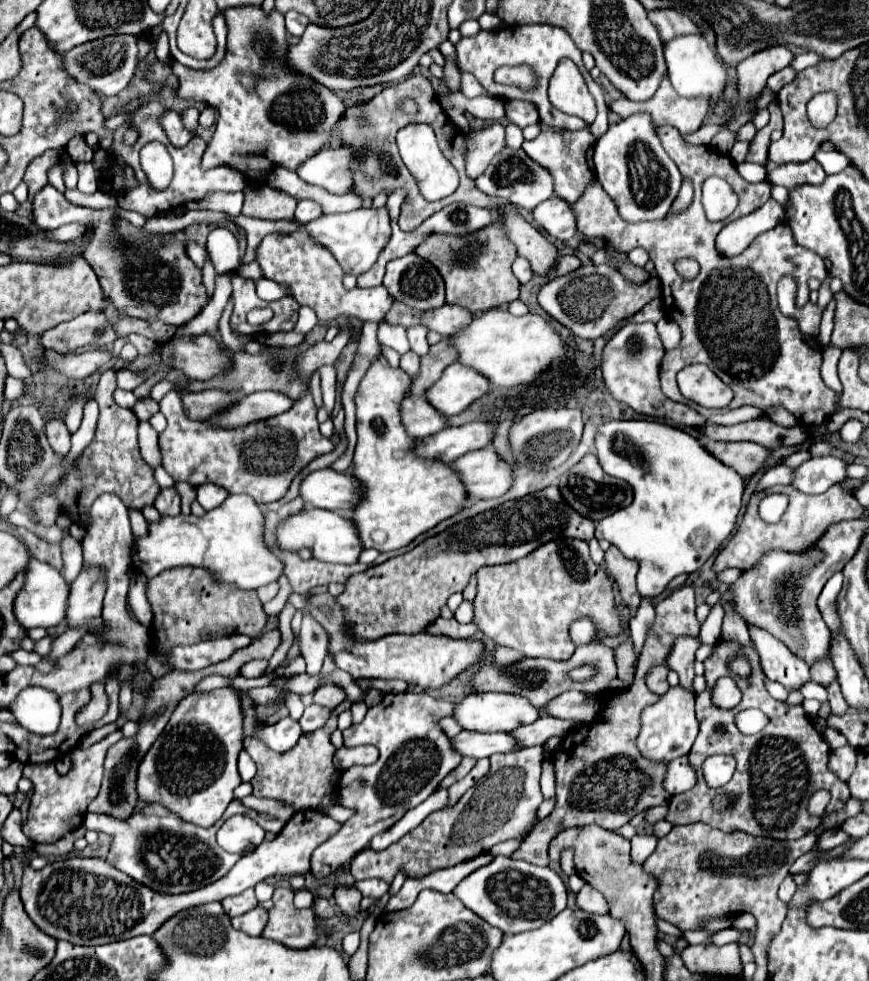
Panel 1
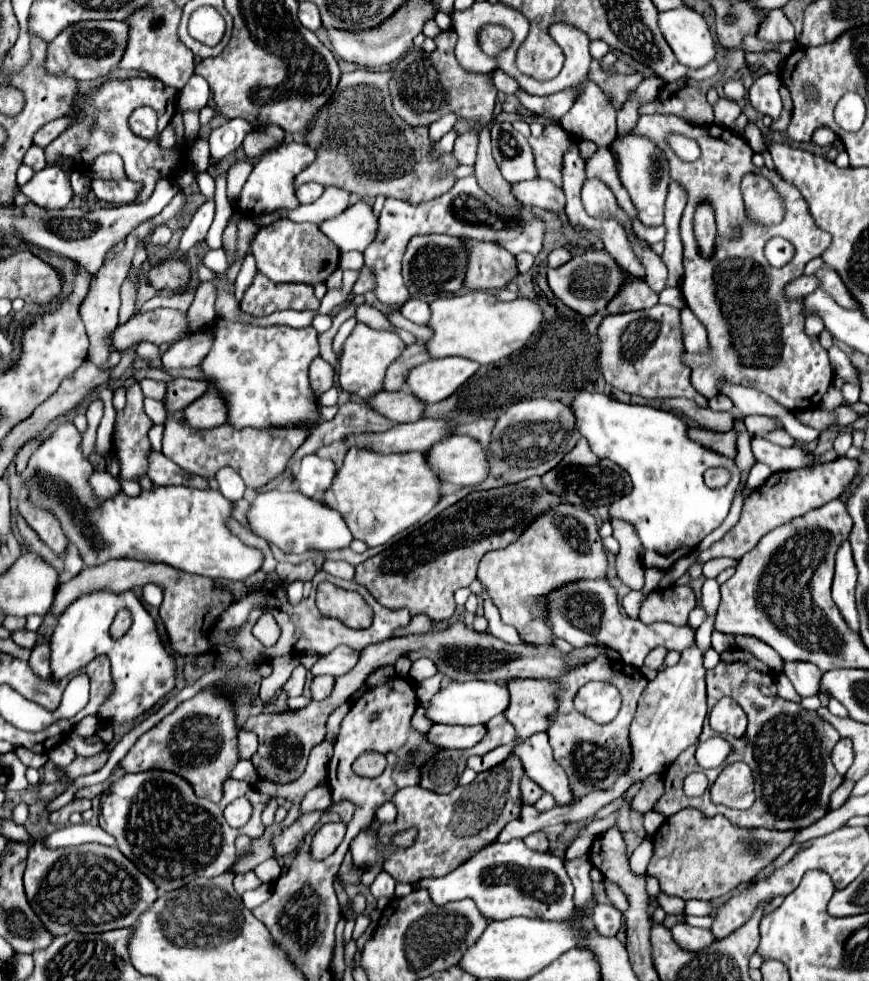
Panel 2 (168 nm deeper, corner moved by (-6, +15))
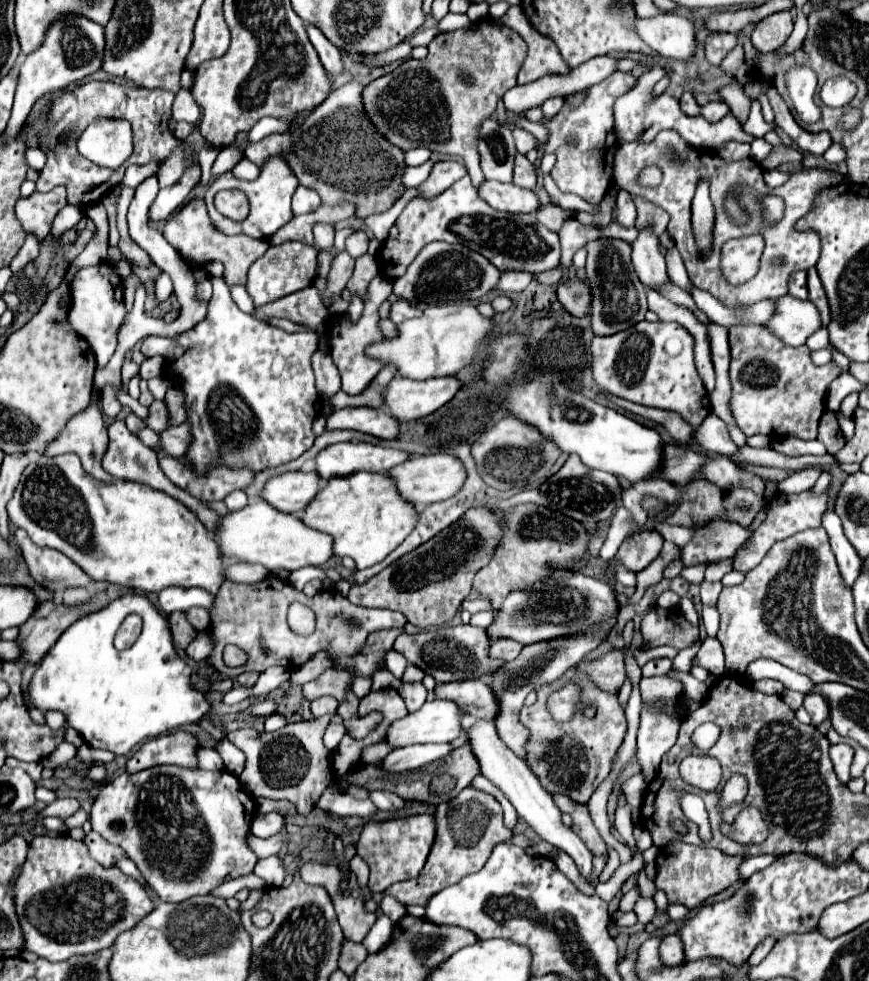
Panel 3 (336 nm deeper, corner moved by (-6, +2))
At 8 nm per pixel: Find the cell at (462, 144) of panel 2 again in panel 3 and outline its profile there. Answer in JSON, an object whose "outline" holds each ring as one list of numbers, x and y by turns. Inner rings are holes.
{"outline":[[438,161,430,173,430,177,420,185,420,191,426,199,440,195,444,189,448,189,454,181,468,175,464,165,460,161]]}

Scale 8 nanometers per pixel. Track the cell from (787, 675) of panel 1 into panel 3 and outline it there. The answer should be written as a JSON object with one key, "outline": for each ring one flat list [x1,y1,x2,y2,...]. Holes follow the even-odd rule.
{"outline":[[810,693,804,699,804,709,810,713,812,725,818,725,820,721,824,721,828,717,828,707,826,707,824,699,820,695,816,695,816,693]]}

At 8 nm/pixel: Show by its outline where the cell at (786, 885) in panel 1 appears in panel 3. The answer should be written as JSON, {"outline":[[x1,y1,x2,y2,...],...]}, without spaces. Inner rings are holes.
{"outline":[[764,937,758,945,756,945,756,949,752,951,752,955,750,955,750,959,748,959,748,963,750,965,758,965,766,955,768,955,768,951,772,949,772,945,776,943,776,939,774,937]]}

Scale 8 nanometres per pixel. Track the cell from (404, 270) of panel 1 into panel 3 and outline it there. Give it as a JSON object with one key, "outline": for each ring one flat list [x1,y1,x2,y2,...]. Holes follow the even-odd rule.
{"outline":[[444,241,428,243,416,259,410,263,404,277,394,281,394,295,416,305,436,305,436,303,448,303,448,301,478,301,482,299,500,279,500,271,480,253,464,247,464,245,450,245]]}

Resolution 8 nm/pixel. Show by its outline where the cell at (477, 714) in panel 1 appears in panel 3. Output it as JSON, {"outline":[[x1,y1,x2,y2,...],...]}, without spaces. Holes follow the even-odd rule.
{"outline":[[426,701,418,711,394,721,386,741,394,747,416,743,450,743,462,733,462,715,454,701]]}

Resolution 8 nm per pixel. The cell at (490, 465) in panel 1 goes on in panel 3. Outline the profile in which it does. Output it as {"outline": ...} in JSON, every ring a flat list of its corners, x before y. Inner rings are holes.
{"outline":[[448,453,416,455,416,457,412,457,412,461,406,461,404,465,396,465,394,469,390,469,388,475,396,481,400,495,418,507,454,497,464,487,464,481,468,477,464,463,458,457,448,455]]}

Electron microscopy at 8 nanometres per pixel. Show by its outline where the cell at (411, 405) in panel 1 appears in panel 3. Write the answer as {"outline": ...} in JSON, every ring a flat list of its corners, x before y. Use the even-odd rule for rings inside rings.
{"outline":[[348,407,336,409,328,417,326,429,356,429,382,439,394,439,400,433,400,423,396,423,394,417,384,409]]}

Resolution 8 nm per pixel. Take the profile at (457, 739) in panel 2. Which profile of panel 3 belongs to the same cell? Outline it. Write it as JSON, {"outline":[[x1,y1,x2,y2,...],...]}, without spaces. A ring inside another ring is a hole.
{"outline":[[426,743,426,745,410,745,410,747,400,747,394,749,384,761,382,761,382,769,386,771,408,771,408,769,416,769,422,767,426,763,444,759,452,753,452,745,450,743]]}

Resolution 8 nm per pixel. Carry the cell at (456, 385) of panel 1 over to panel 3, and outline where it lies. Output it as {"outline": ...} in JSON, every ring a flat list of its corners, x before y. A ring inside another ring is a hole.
{"outline":[[394,377,384,393,384,409,398,421,422,419,442,405,446,405,460,389,456,377,438,377,426,381,414,381]]}

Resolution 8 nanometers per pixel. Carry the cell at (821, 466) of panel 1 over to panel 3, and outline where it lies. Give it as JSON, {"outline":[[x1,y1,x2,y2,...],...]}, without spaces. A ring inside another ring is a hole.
{"outline":[[710,413,710,417,706,417,706,421,696,429,694,443,700,443,704,449,726,457,732,457,740,451,738,445,730,439,726,423,718,419,714,413]]}

